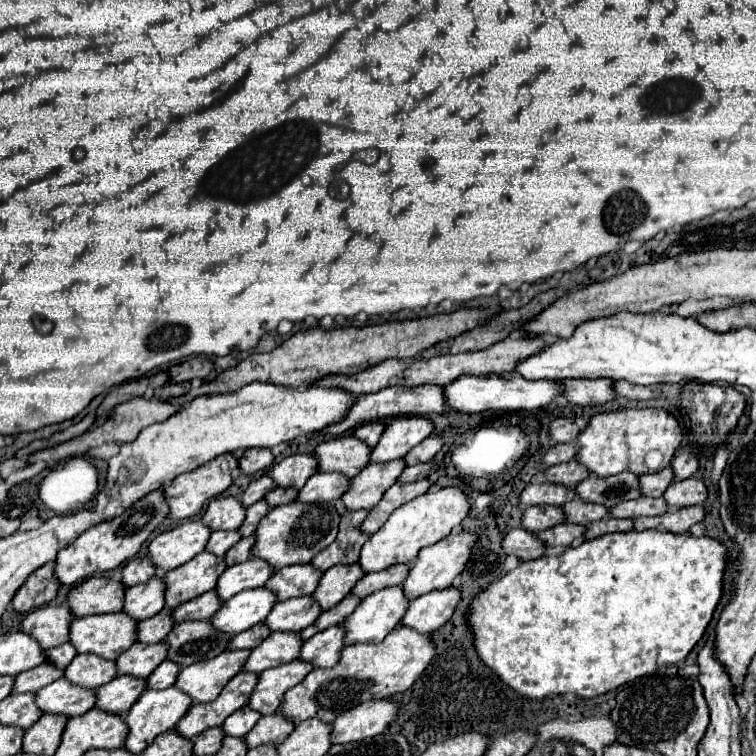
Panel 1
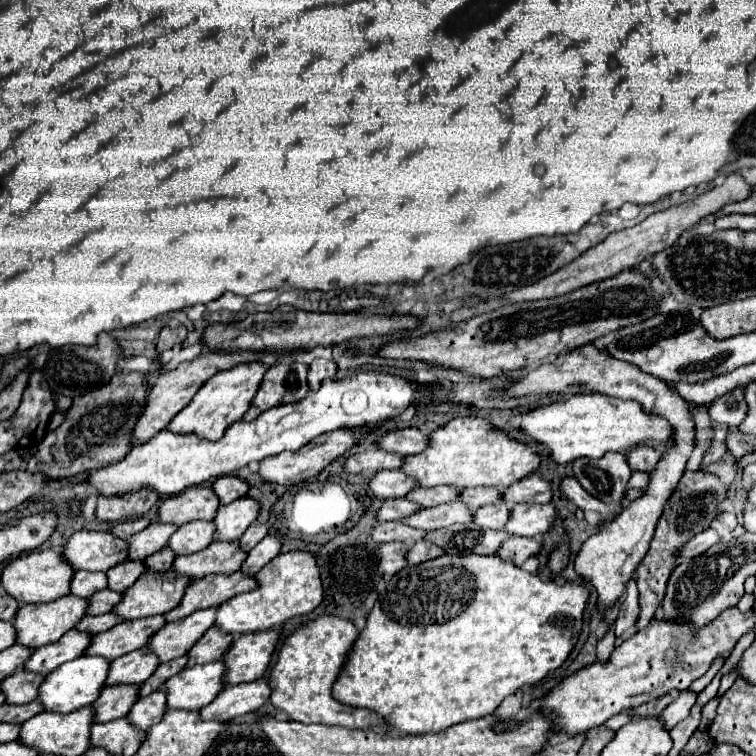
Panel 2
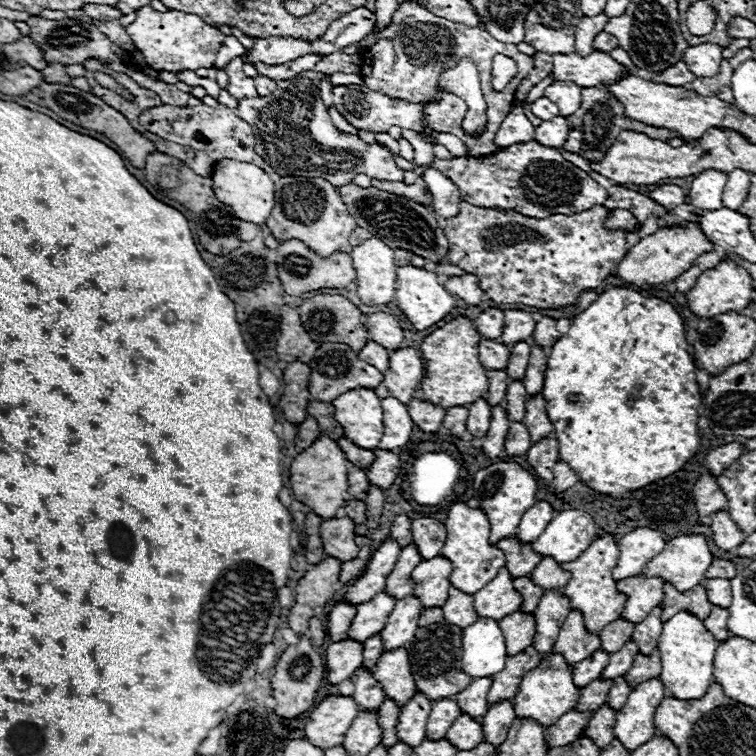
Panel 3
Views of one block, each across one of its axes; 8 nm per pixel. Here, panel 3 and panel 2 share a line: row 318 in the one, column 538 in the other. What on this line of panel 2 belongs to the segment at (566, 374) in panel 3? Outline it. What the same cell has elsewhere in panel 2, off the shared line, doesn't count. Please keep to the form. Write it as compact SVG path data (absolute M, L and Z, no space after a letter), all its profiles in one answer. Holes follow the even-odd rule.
M444 554L440 558L422 562L418 566L408 566L388 582L386 594L376 600L376 604L374 604L374 608L368 616L366 628L360 632L352 652L348 654L344 674L334 684L334 698L344 702L344 704L350 704L350 706L360 706L360 708L374 710L380 716L386 716L386 722L392 726L392 730L400 730L400 732L406 732L406 734L440 732L440 730L446 730L448 726L460 724L464 720L474 720L474 718L488 716L500 706L500 702L506 696L514 694L524 684L532 686L532 684L540 682L548 672L560 668L566 662L568 654L572 652L574 644L578 642L578 636L580 636L580 630L582 630L582 624L584 624L584 608L586 608L588 598L590 598L590 592L584 586L576 586L576 584L570 584L570 582L566 582L562 586L562 584L554 584L552 580L542 582L538 578L538 574L524 572L516 564L500 560L500 556L496 556L496 554L492 554L492 556Z

